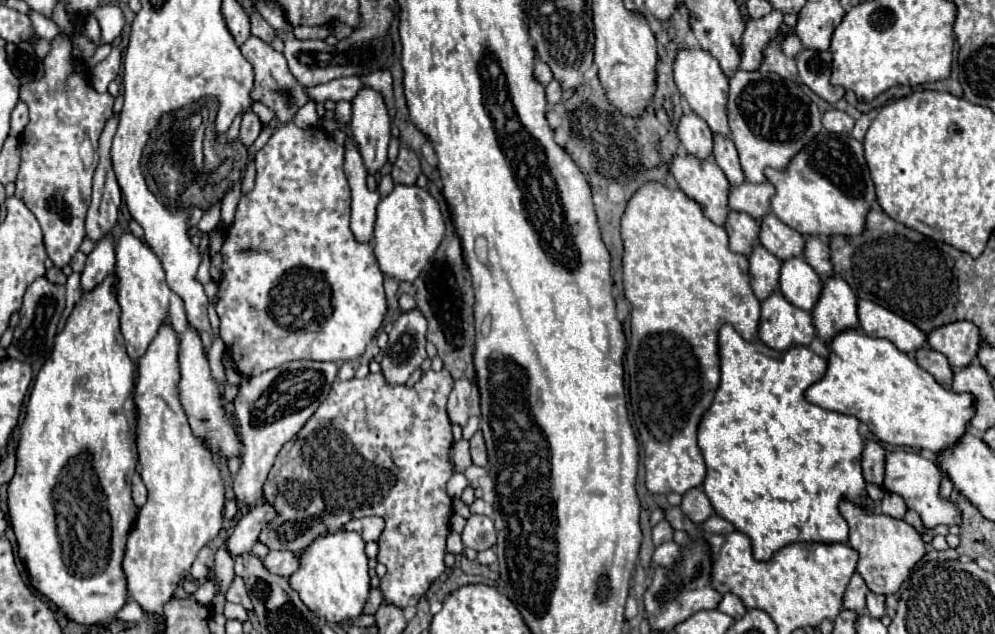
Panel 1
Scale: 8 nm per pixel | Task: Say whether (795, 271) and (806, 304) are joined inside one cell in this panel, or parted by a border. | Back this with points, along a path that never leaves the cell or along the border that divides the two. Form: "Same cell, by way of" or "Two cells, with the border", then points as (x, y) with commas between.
Same cell, by way of (805, 295)

